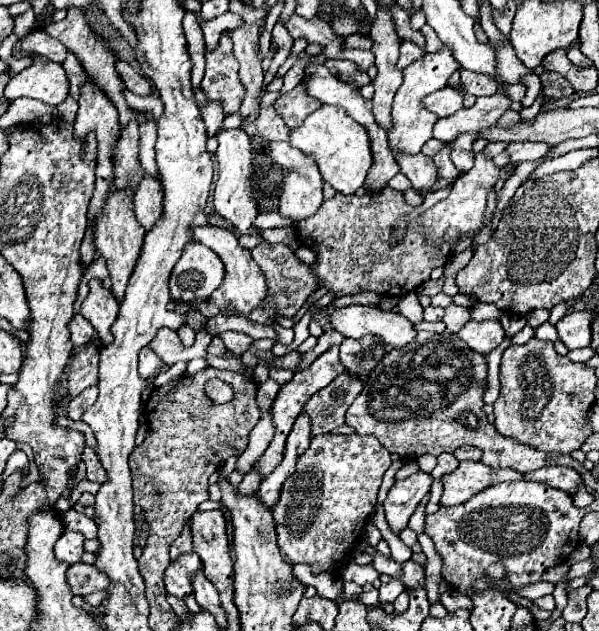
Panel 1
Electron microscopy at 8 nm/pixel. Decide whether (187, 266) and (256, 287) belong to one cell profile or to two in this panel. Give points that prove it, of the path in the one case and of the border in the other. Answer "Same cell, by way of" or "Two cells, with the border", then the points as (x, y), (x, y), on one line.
Two cells, with the border (196, 242), (212, 249), (220, 257), (225, 267), (223, 283), (212, 293), (209, 299)

